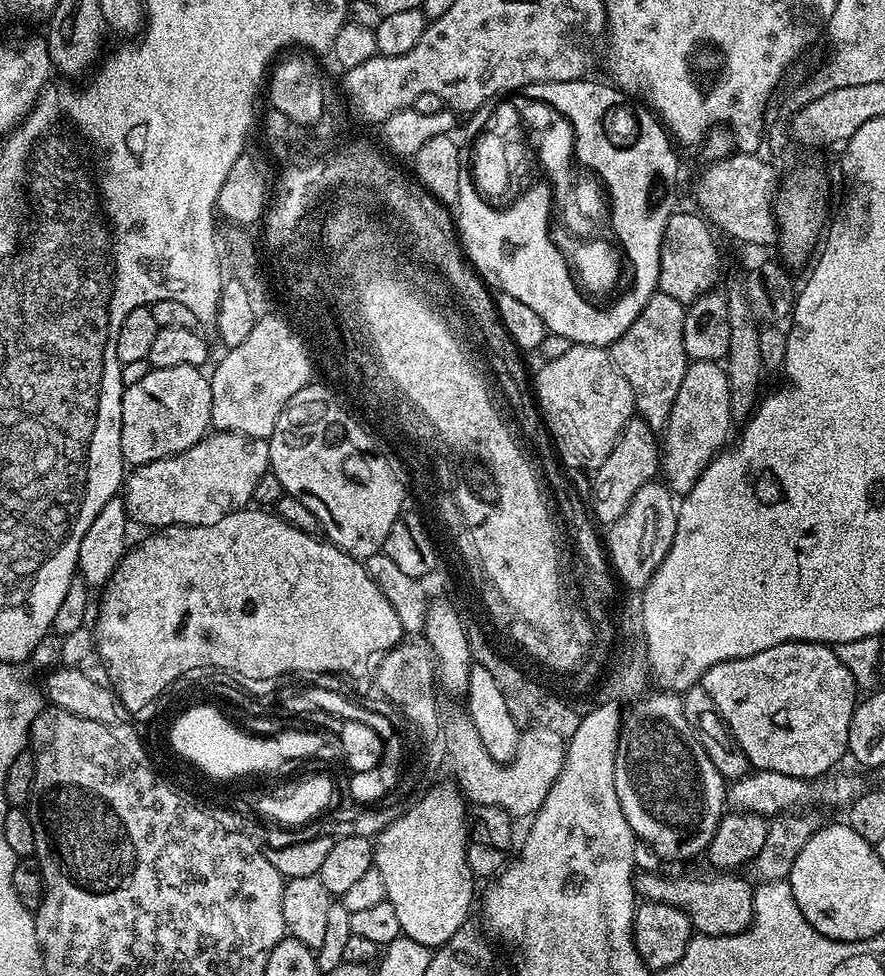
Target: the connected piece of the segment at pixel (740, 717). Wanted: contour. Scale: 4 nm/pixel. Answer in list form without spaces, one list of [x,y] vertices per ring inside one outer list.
[[[791,640],[746,658],[723,660],[706,670],[702,692],[706,700],[720,711],[725,726],[732,731],[735,747],[743,752],[753,769],[809,778],[830,771],[840,759],[845,759],[850,718],[858,703],[858,689],[850,670],[846,670],[839,655],[827,644]]]

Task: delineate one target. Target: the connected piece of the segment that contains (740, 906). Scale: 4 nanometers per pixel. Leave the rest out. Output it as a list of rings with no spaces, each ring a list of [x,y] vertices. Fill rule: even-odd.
[[[643,872],[634,880],[637,897],[644,902],[669,904],[682,910],[701,936],[733,936],[743,932],[752,922],[756,892],[740,874],[712,874],[716,876],[699,880],[696,876],[659,876],[656,872]]]

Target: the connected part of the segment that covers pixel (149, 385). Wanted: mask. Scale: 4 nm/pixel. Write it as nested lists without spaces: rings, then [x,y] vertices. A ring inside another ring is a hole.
[[[194,366],[149,367],[145,376],[129,383],[122,398],[122,430],[120,445],[125,461],[129,465],[139,466],[161,460],[167,456],[176,456],[190,450],[198,441],[204,439],[212,423],[212,382],[203,371]]]

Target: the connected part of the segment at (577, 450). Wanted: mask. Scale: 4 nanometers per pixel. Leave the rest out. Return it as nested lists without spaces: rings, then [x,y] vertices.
[[[573,344],[566,354],[541,363],[540,373],[534,376],[534,400],[547,427],[559,459],[569,468],[595,470],[606,462],[606,454],[614,450],[616,439],[634,416],[632,388],[612,364],[611,355],[592,344]]]

